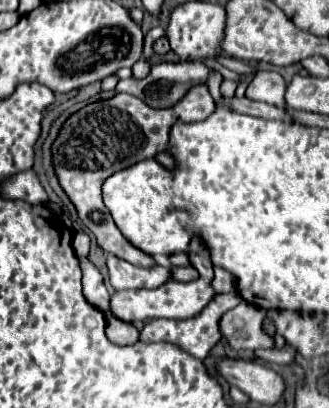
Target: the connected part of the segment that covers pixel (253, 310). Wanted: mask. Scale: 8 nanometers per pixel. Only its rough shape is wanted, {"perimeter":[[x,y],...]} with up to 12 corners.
{"perimeter":[[243,300],[221,316],[233,350],[273,348],[261,330],[265,310]]}

